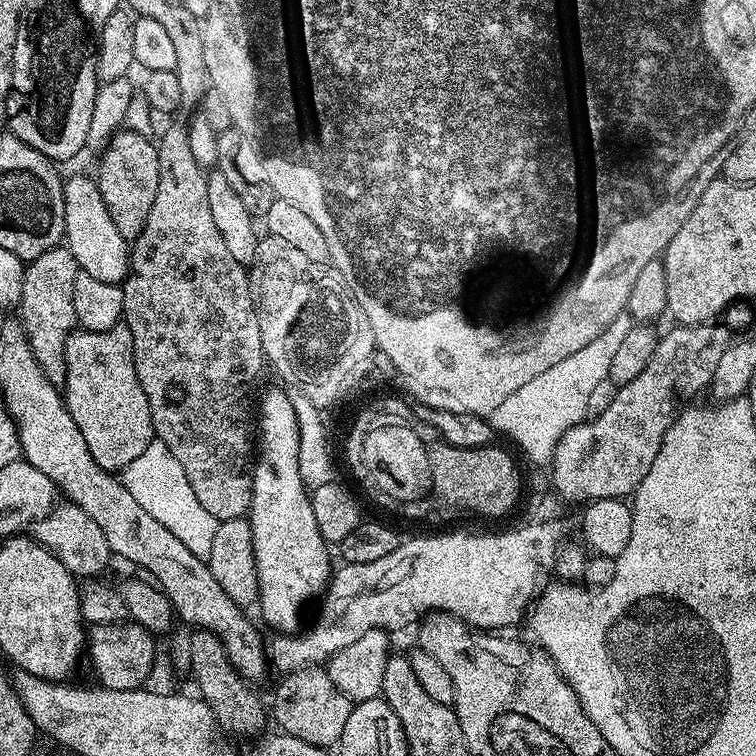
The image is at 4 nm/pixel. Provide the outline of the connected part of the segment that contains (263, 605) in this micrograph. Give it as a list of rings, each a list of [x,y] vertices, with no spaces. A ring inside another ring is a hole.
[[[272,388],[258,400],[258,460],[268,468],[253,467],[252,506],[246,519],[252,527],[254,558],[258,566],[258,609],[260,608],[261,614],[264,615],[265,622],[276,628],[272,630],[280,634],[296,634],[302,628],[300,619],[304,616],[304,607],[312,599],[315,601],[327,588],[334,571],[334,563],[332,564],[331,558],[328,557],[329,545],[322,538],[318,521],[314,519],[312,497],[302,482],[302,470],[298,470],[298,418],[294,414],[292,396],[287,391],[284,392]]]

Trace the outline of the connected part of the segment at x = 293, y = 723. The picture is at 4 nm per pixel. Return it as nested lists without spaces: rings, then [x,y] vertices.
[[[320,666],[299,668],[297,672],[289,672],[283,677],[284,680],[276,688],[276,693],[270,700],[270,720],[277,724],[279,731],[286,736],[302,738],[302,742],[310,742],[315,748],[331,749],[339,745],[342,738],[342,730],[346,730],[346,718],[350,718],[353,701],[345,698],[342,693],[330,682],[327,671]]]

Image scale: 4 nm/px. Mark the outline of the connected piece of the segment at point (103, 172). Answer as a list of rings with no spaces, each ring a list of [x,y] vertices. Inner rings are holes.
[[[117,131],[111,143],[99,153],[100,173],[94,176],[114,227],[129,242],[142,234],[146,220],[150,218],[150,206],[154,206],[158,194],[158,147],[148,138],[143,132]]]

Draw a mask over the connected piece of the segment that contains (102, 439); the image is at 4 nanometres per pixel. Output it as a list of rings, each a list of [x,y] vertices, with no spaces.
[[[121,322],[101,332],[74,330],[66,342],[64,357],[68,372],[64,375],[62,395],[68,413],[74,418],[82,438],[86,438],[86,446],[90,446],[94,462],[107,472],[123,473],[124,468],[130,466],[130,462],[134,462],[134,458],[138,458],[138,454],[142,454],[154,438],[150,402],[146,402],[146,394],[142,394],[142,386],[134,370],[134,342],[127,324]]]

